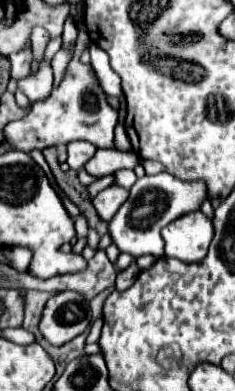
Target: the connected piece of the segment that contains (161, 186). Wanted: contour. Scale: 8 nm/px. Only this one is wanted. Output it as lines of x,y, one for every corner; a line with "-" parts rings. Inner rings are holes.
158,173
158,175
144,175
138,179
124,205
118,209
114,219
108,223
108,233
112,237
112,243
118,247
120,253
130,253
134,257
142,257
146,253
154,253
154,257
162,257
164,251
160,251
160,231
174,219
182,217
184,213
200,209
200,203
206,201
206,185
202,181
180,181
170,173

